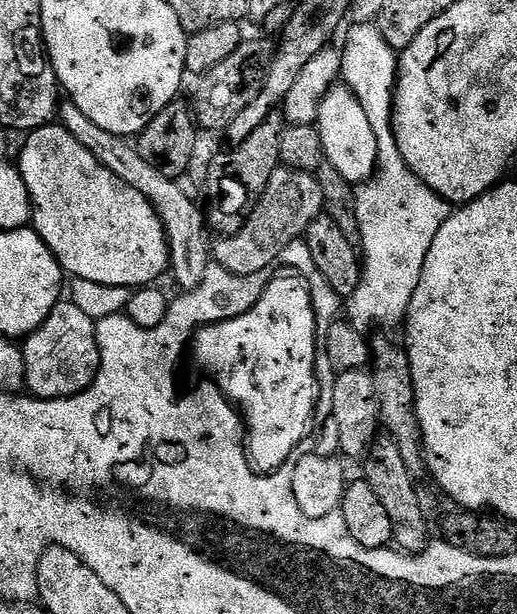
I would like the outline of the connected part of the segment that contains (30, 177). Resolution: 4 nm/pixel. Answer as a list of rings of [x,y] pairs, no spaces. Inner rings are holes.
[[[51,123],[39,129],[29,130],[22,145],[22,158],[16,168],[26,184],[32,206],[32,228],[44,239],[52,255],[62,264],[63,274],[80,281],[91,281],[97,285],[125,285],[146,287],[170,267],[170,243],[162,221],[156,215],[152,203],[128,187],[124,179],[112,175],[73,137],[61,123]]]

